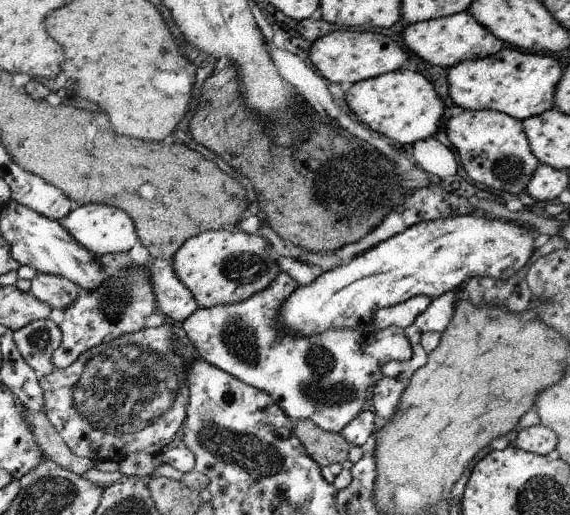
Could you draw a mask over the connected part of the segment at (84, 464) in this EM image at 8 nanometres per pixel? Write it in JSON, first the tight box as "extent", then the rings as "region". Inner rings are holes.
{"extent":[23,408,96,476],"region":[[[25,408],[23,415],[25,415],[27,423],[31,425],[31,433],[33,433],[37,445],[48,460],[79,476],[83,476],[87,471],[95,468],[96,463],[91,459],[78,457],[69,450],[43,412],[35,413],[35,411],[27,411]]]}

